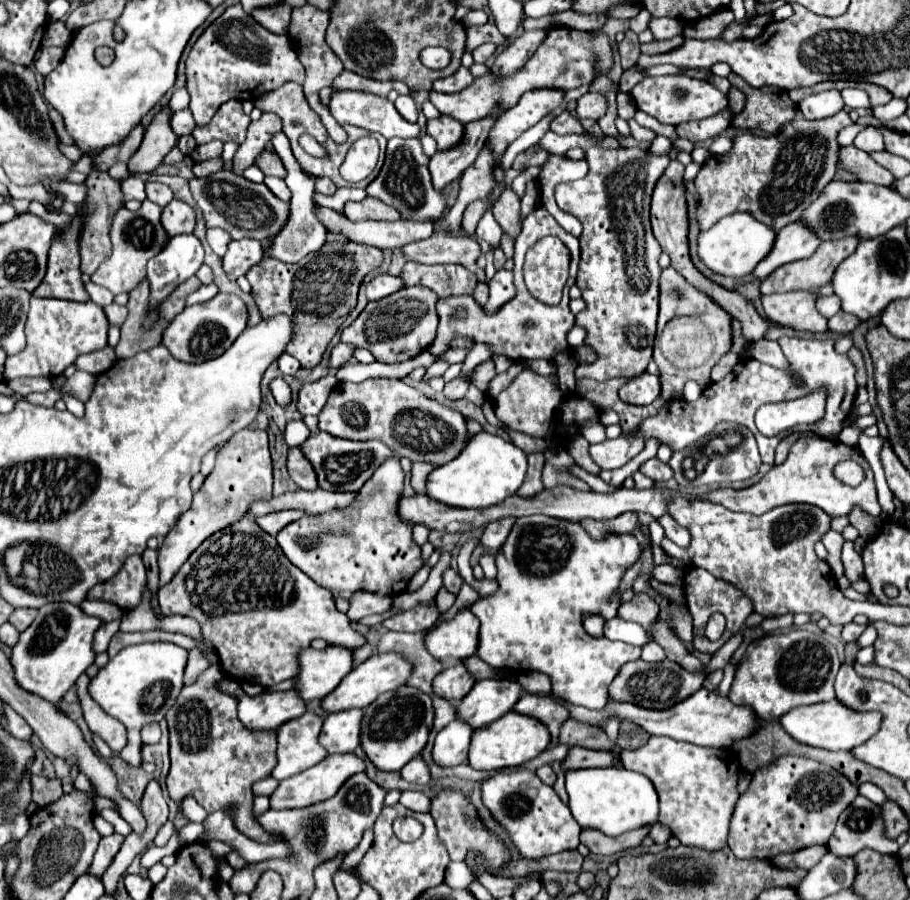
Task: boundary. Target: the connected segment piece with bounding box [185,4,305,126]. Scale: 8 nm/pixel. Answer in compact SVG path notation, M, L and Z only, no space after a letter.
M241 4L229 6L211 26L205 28L205 32L197 38L195 46L191 48L191 54L187 58L187 92L191 96L189 100L189 110L197 122L197 126L205 126L217 108L235 98L235 100L257 100L261 94L277 90L285 82L297 82L303 84L305 80L305 68L297 60L295 48L285 34L273 34L267 28L263 28L259 22L253 20L253 16L245 14Z

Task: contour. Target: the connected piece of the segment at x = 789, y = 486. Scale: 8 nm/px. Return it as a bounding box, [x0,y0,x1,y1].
[701,436,881,518]

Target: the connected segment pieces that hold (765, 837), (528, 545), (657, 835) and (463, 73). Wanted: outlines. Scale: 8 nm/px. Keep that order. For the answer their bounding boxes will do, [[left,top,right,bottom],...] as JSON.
[[729,756,857,858],[471,514,641,710],[649,824,671,844],[433,66,473,92]]

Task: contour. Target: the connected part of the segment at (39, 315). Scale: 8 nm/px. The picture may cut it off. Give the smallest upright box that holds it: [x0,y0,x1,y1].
[5,298,109,380]

